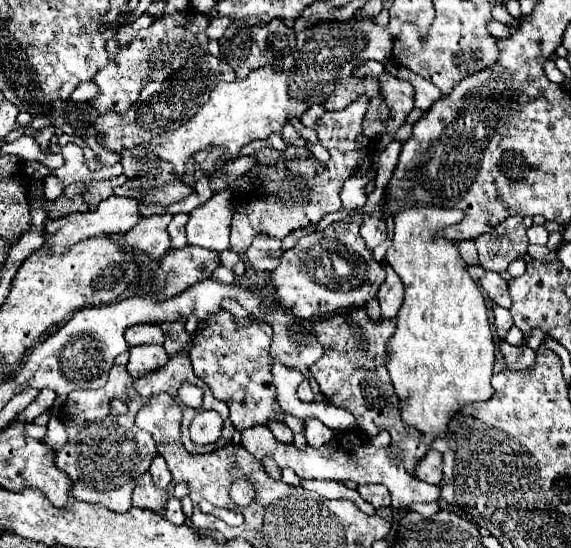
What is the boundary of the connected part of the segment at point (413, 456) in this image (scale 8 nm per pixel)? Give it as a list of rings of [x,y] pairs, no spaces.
[[[347,309],[345,313],[337,313],[329,319],[315,321],[311,333],[317,337],[317,341],[321,341],[325,353],[309,367],[309,371],[319,383],[325,399],[335,407],[347,409],[363,433],[375,437],[377,433],[387,431],[391,435],[391,445],[397,447],[397,455],[405,469],[413,473],[415,465],[429,447],[421,443],[421,433],[415,427],[409,427],[401,421],[397,409],[399,397],[395,395],[385,367],[387,343],[395,333],[395,325],[395,319],[369,319],[365,309]]]

